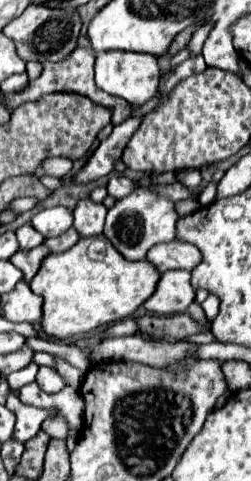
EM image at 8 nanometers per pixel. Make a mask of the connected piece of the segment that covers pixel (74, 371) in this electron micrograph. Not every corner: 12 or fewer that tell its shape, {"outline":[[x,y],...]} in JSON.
{"outline":[[56,358],[58,374],[67,385],[79,388],[84,374],[62,358]]}

